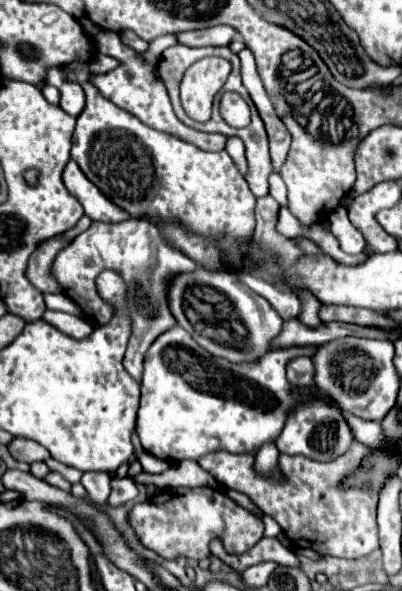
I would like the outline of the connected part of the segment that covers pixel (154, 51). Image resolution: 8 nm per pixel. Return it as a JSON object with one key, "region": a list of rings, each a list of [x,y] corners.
{"region":[[[161,35],[161,37],[157,37],[157,39],[153,39],[151,43],[149,43],[149,53],[145,53],[145,59],[147,61],[157,61],[159,59],[159,55],[167,49],[167,47],[173,47],[173,45],[177,45],[179,41],[177,41],[177,37],[175,35]]]}

